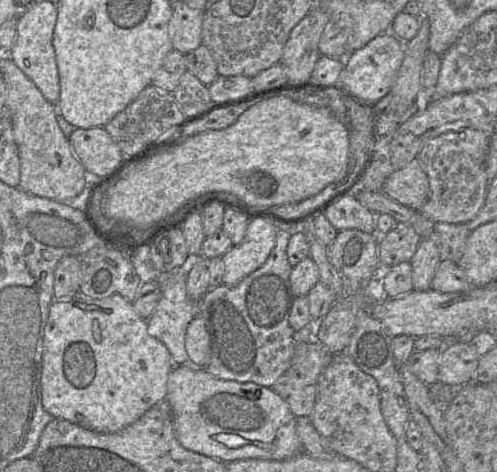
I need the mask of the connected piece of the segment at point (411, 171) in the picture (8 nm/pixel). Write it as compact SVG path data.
M417 159L392 173L381 192L414 210L420 210L431 195L428 176Z

